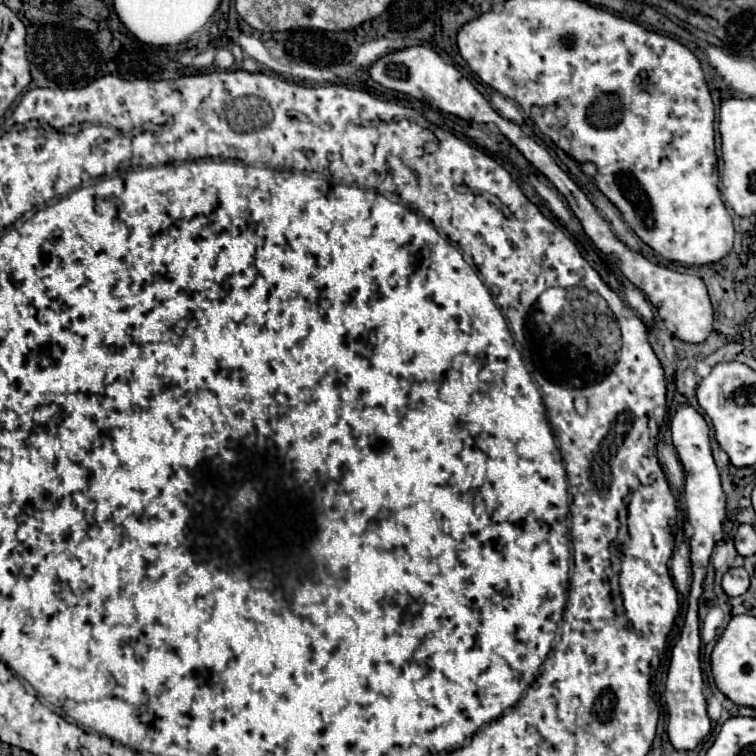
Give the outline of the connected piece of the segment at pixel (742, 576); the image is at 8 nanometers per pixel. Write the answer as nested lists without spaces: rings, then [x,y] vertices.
[[[731,567],[725,575],[723,575],[723,591],[731,597],[743,595],[749,589],[749,573],[745,571],[745,567]]]

